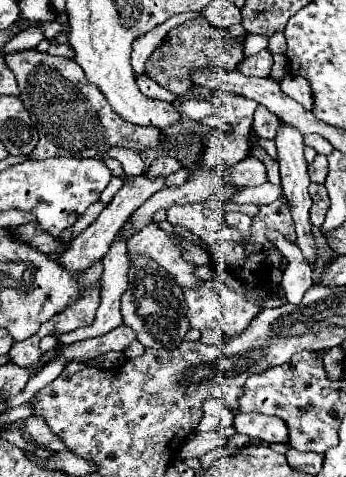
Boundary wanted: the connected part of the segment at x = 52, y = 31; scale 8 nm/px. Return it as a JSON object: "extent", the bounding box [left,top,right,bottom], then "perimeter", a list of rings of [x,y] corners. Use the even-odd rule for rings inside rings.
{"extent":[37,21,67,39],"perimeter":[[[45,21],[45,23],[37,23],[37,25],[43,25],[45,27],[45,37],[47,39],[55,39],[61,31],[65,31],[67,33],[67,25],[61,25],[59,21]]]}

